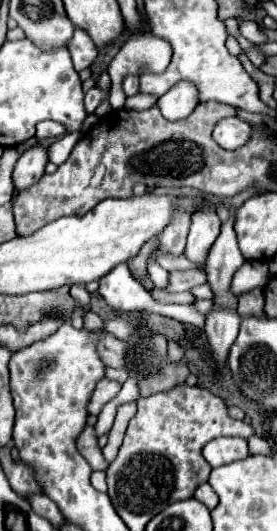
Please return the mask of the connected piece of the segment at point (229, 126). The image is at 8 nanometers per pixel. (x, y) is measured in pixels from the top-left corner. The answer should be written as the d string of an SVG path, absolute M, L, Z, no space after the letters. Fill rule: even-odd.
M224 118L214 128L214 140L226 150L236 150L248 142L250 132L252 132L252 128L244 120Z

